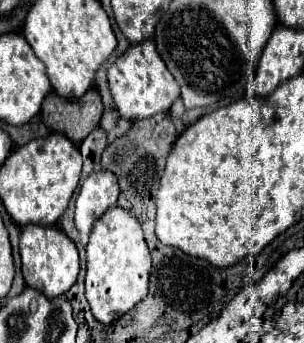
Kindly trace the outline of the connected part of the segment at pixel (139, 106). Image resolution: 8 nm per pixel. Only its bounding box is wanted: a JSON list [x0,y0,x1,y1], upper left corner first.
[108,39,180,121]

